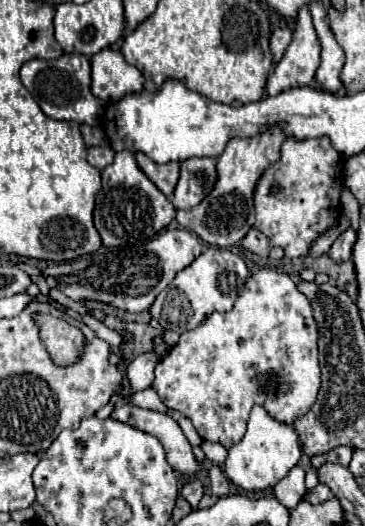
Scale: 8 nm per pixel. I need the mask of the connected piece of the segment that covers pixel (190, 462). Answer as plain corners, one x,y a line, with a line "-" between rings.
124,402
124,404
118,404
110,416
118,422
130,424
130,426
158,438
160,444
166,450
168,464
176,472
180,472
182,476
190,478
190,476
196,476
200,472
202,466
196,460
190,442
182,434
180,426
168,414
154,412
154,410
144,410
144,408
138,408
134,404

